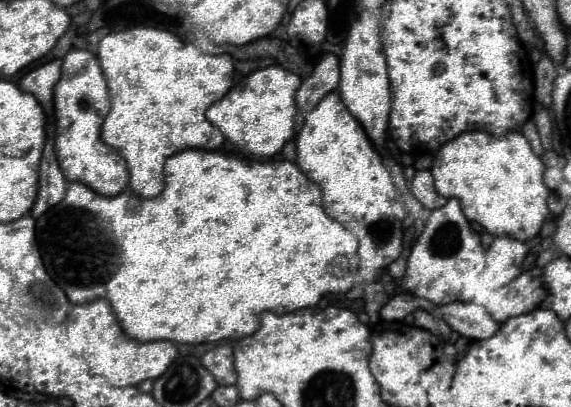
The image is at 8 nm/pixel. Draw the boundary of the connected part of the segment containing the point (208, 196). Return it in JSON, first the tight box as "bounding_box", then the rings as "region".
{"bounding_box":[37,149,357,345],"region":[[[185,149],[185,151],[179,151],[175,155],[171,155],[165,163],[165,189],[161,191],[161,195],[153,197],[153,199],[143,199],[139,197],[137,193],[133,191],[123,191],[115,197],[103,197],[99,193],[95,193],[93,189],[89,189],[87,185],[83,183],[67,183],[67,193],[63,197],[61,203],[57,203],[55,207],[51,207],[47,213],[43,213],[39,219],[37,219],[37,245],[39,245],[39,251],[41,251],[41,257],[43,257],[43,263],[45,263],[45,269],[47,273],[51,275],[51,279],[67,293],[69,301],[71,303],[89,303],[93,301],[95,297],[99,299],[109,299],[115,315],[117,315],[117,321],[121,325],[121,329],[125,331],[125,335],[129,339],[135,339],[139,343],[149,343],[149,341],[159,341],[159,339],[167,339],[167,341],[175,341],[175,343],[189,343],[189,345],[197,345],[197,343],[215,343],[215,341],[223,341],[223,339],[241,339],[241,337],[247,337],[251,333],[255,333],[259,329],[259,315],[263,311],[273,311],[273,313],[291,313],[291,311],[297,311],[297,309],[305,309],[305,307],[315,307],[319,303],[319,299],[325,295],[325,293],[347,293],[351,287],[353,287],[353,279],[355,279],[355,273],[357,273],[357,239],[353,233],[349,233],[343,225],[339,225],[337,221],[333,221],[331,217],[325,215],[323,207],[321,207],[321,189],[319,185],[315,185],[313,181],[307,179],[305,173],[299,171],[299,167],[287,159],[267,159],[267,161],[243,161],[243,159],[237,159],[233,155],[223,155],[219,151],[203,151],[203,149]]]}

